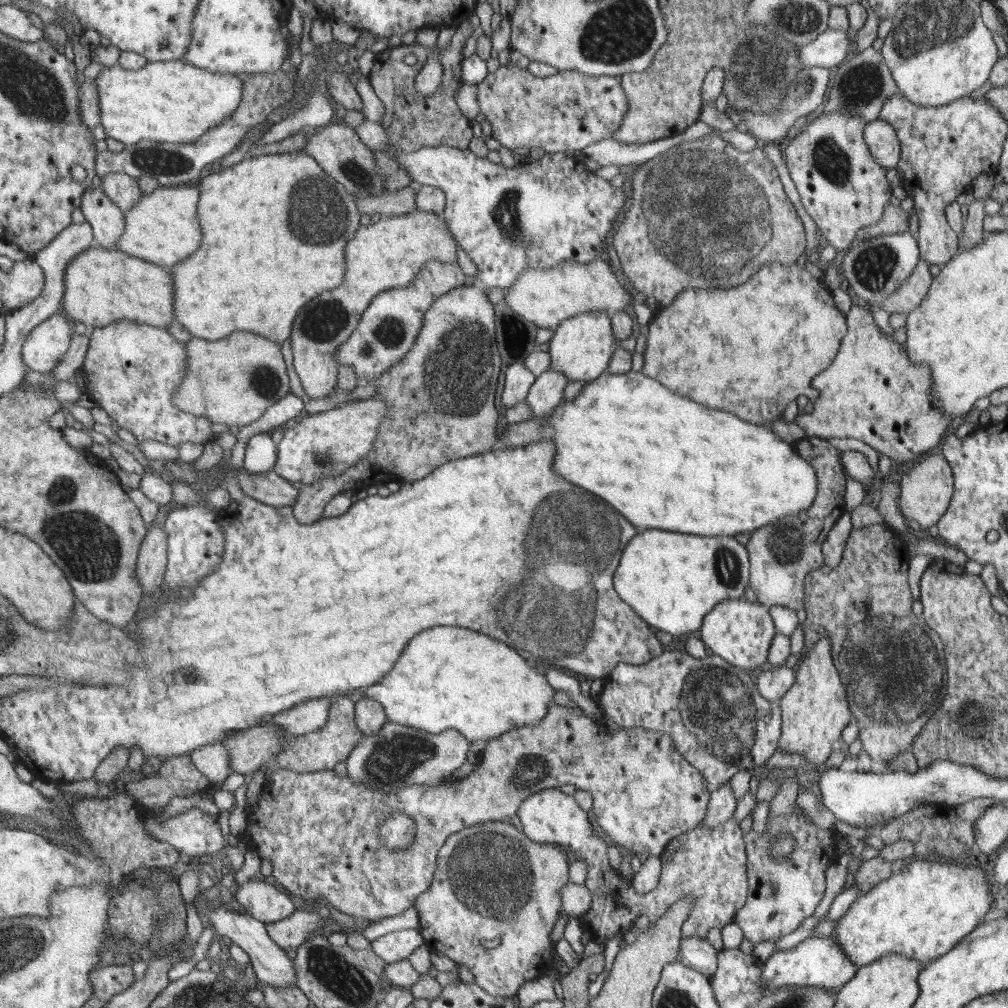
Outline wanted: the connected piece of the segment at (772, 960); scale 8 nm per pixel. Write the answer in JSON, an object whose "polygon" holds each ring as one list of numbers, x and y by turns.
{"polygon":[[833,935,827,938,809,937,801,941,793,949,774,951,763,964,761,983,765,986,764,993,783,986,815,986,816,988,836,988,844,986,858,970,843,953]]}

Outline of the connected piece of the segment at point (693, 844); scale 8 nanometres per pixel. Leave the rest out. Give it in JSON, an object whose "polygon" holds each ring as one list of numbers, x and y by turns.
{"polygon":[[559,787,548,788,529,796,523,802,516,815,520,818,522,830,526,833,526,836,530,837,530,840,535,840,539,843,556,843,562,847,571,846,572,852,574,852,578,861,584,861,588,865,585,885,592,893,593,902,589,910,580,916,579,919,583,932,590,933,591,938,600,944,605,945,616,934,624,935,633,926,635,920,643,914,649,919,649,924,655,924,677,900,682,900,689,894,693,896,696,903,692,905,690,914,681,926,681,934,683,936,705,938,708,930,712,930,712,928,723,929,727,924,733,922,735,914,746,902,746,894,748,892,748,876,746,874,748,874,748,868,744,840,742,839,744,832,734,818,727,820,720,826,703,826,702,824,697,830,681,834,677,839,674,839,670,846,665,847,658,855,662,869,656,888,645,893,637,893,632,882,610,866,606,842,602,840,600,834,596,834,594,824,590,824,588,812,586,812,586,809,580,808,574,795,566,795,560,791]]}

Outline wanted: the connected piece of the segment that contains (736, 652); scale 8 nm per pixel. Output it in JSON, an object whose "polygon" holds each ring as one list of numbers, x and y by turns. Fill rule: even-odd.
{"polygon":[[742,598,728,599,716,604,716,607,704,617,697,635,710,654,720,657,732,666,754,670,767,662,768,649,777,633,769,608,760,602,752,603]]}

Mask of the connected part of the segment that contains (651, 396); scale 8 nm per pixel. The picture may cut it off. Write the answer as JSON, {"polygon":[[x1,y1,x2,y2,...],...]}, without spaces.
{"polygon":[[631,370,624,374,607,372,586,384,572,401,562,400,553,413,546,414,543,419,545,420,544,428,554,428,556,432,552,440,557,444,557,456,555,456,555,464,551,467,572,484,594,492,600,500,608,500,638,530,658,529,698,536,736,536,740,532,754,532,763,526,768,526,771,522,782,520,785,516,796,516,799,512,810,508,817,495,816,469,809,462,805,462,790,442,775,435,770,426,744,422,730,412,710,410,702,404,686,400,642,372]]}

